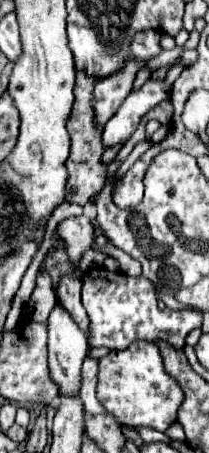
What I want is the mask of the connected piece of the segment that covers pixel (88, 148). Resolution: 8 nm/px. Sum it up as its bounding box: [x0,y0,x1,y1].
[66,72,108,204]

